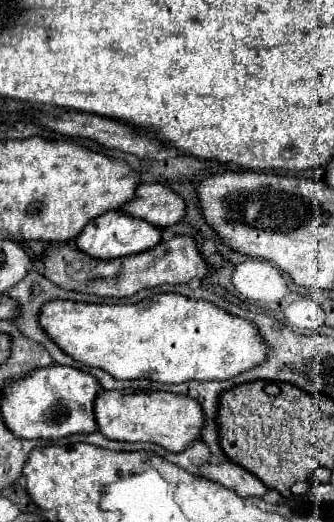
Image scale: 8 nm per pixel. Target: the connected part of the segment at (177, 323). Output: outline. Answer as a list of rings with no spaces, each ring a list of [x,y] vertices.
[[[162,292],[138,304],[86,304],[52,300],[42,308],[40,326],[68,356],[86,366],[102,368],[118,380],[148,378],[162,384],[180,384],[190,380],[228,380],[234,374],[248,372],[268,362],[270,354],[270,346],[264,342],[264,338],[260,338],[260,330],[256,330],[256,324],[240,316],[228,314],[208,300],[190,300],[176,292]]]

